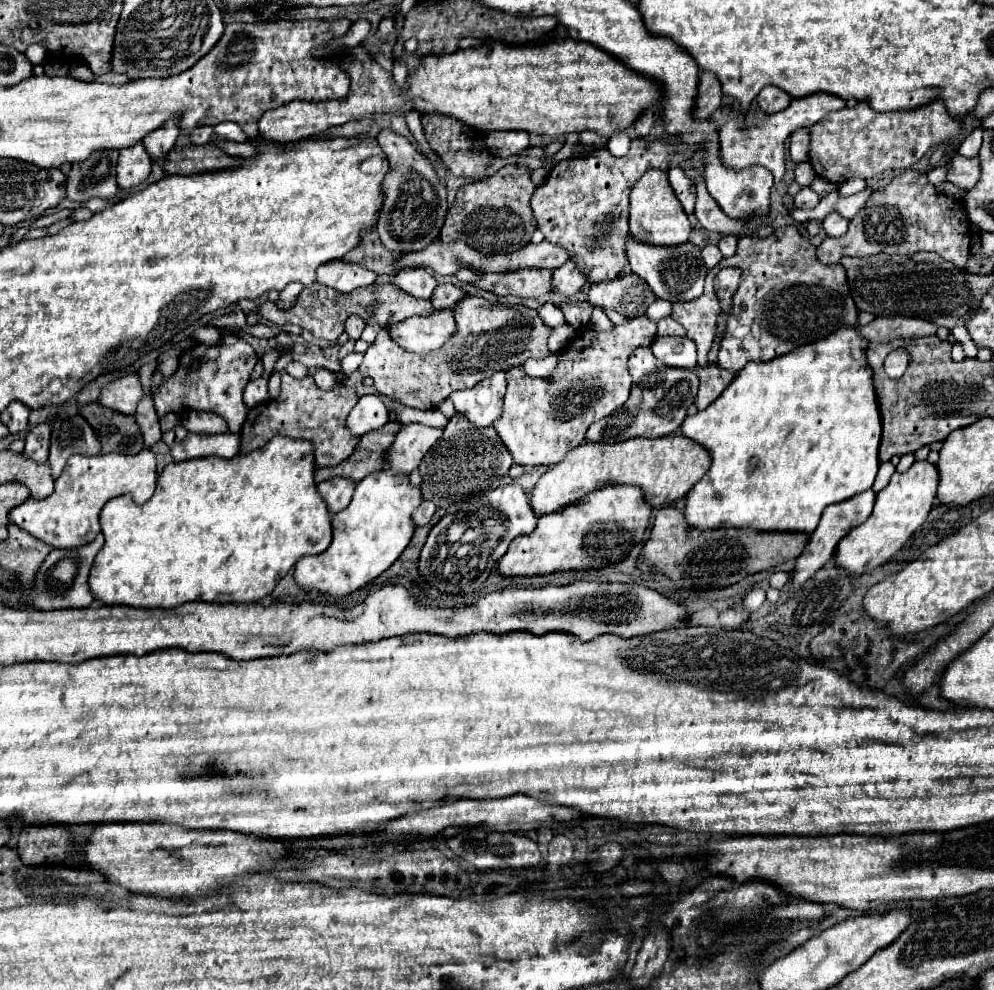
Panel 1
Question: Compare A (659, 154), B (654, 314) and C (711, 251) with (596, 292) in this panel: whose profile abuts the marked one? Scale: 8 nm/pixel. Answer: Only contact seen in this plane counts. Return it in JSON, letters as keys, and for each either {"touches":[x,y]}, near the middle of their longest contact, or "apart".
{"A":{"touches":[606,281]},"B":{"touches":[650,305]},"C":"apart"}

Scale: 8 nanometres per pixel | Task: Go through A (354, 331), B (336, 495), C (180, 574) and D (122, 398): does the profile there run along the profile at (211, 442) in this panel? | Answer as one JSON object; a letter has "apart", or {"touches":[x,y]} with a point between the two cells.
{"A":"apart","B":"apart","C":{"touches":[207,456]},"D":"apart"}

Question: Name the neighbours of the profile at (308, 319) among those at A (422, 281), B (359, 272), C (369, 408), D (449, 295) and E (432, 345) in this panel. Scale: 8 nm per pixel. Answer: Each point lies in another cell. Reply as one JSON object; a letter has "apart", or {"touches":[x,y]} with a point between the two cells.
{"A":{"touches":[409,293]},"B":{"touches":[339,290]},"C":"apart","D":{"touches":[432,304]},"E":{"touches":[412,316]}}

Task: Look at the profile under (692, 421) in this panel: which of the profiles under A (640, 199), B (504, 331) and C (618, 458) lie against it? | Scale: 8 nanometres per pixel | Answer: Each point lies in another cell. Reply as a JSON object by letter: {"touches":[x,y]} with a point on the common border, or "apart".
{"A":"apart","B":"apart","C":{"touches":[706,452]}}

